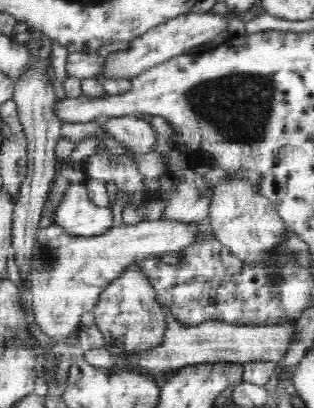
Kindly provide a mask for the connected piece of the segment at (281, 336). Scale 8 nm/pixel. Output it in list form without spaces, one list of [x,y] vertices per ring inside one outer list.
[[[163,308],[167,331],[161,346],[143,350],[143,352],[124,352],[130,364],[147,370],[146,374],[164,375],[183,366],[201,364],[201,362],[235,362],[245,363],[253,360],[269,360],[277,363],[298,336],[297,323],[287,321],[276,325],[234,325],[223,321],[205,321],[200,325],[183,325],[173,314]]]

